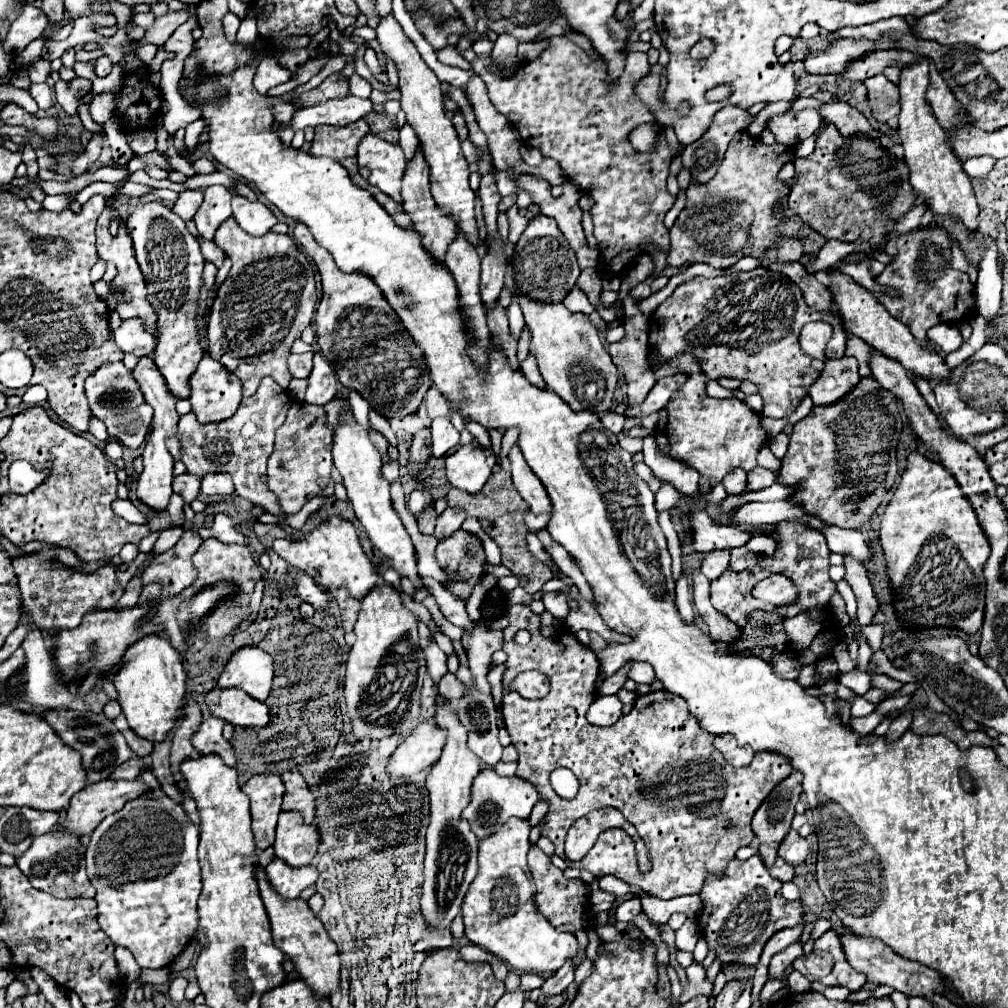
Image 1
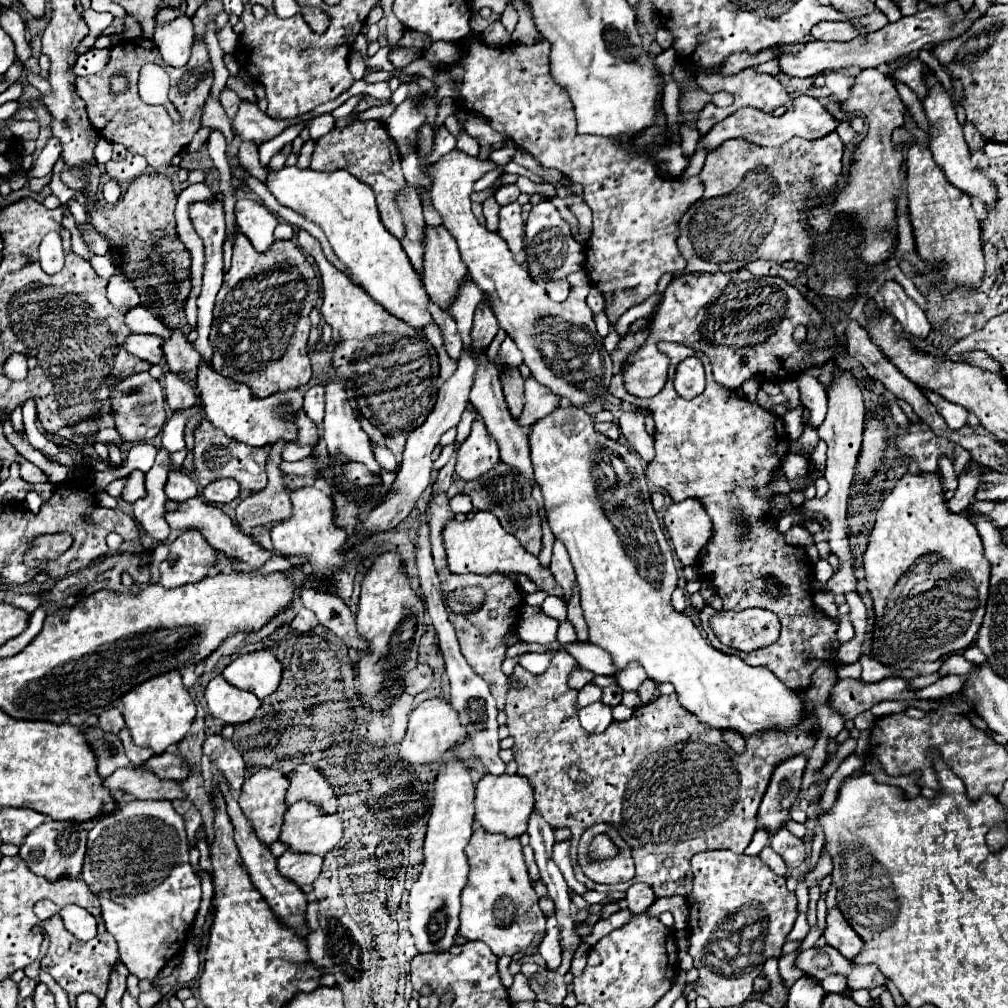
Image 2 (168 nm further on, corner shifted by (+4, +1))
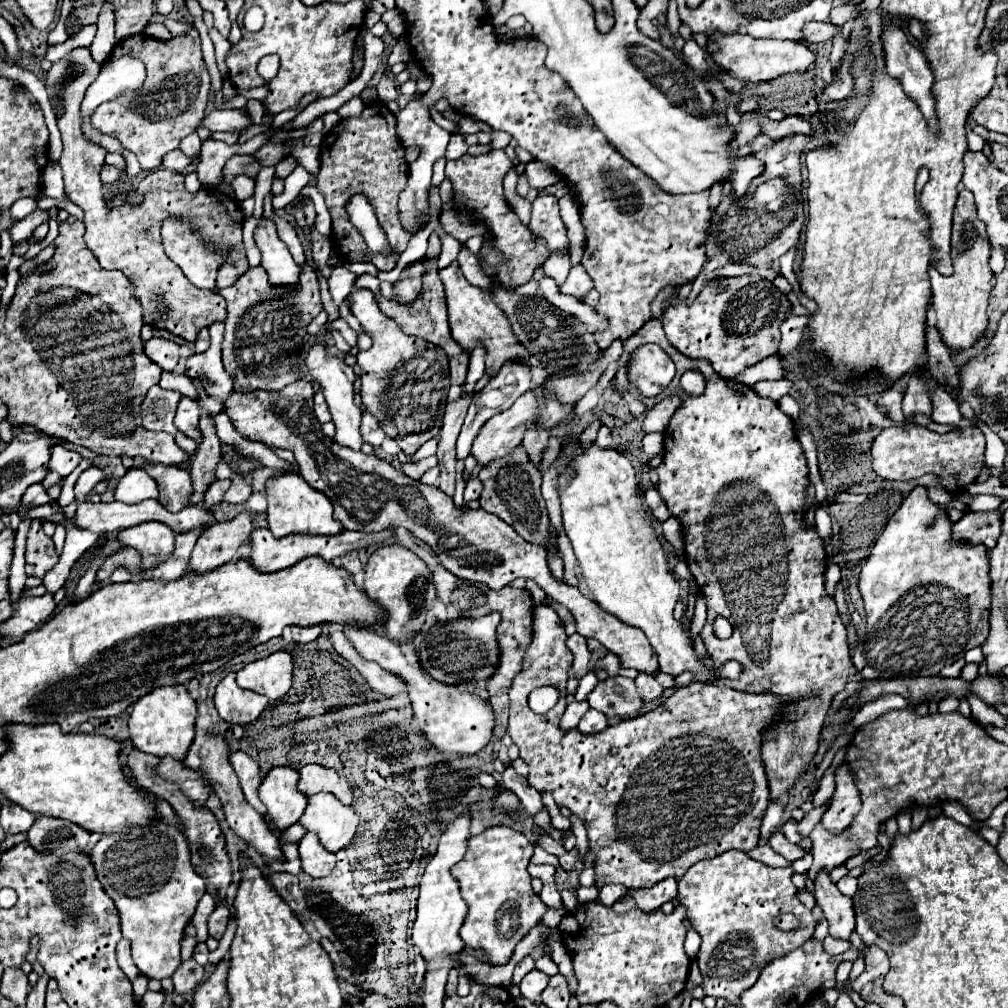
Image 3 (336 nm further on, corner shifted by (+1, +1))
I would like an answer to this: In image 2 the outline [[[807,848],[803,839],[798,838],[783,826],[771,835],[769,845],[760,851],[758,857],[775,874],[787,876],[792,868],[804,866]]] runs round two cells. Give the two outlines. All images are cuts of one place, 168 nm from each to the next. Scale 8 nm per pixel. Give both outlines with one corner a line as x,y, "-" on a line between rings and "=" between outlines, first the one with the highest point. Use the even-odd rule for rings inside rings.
786,827
779,828
779,831
771,835
769,846
784,860
788,870
804,866
808,847
803,839
789,832
=
766,845
766,847
760,851
758,857
760,857
762,862
767,864
770,870
775,872
775,874
782,876
787,876
789,874
788,867
786,866
784,860
782,860
779,854
776,854
776,852
772,850
771,846

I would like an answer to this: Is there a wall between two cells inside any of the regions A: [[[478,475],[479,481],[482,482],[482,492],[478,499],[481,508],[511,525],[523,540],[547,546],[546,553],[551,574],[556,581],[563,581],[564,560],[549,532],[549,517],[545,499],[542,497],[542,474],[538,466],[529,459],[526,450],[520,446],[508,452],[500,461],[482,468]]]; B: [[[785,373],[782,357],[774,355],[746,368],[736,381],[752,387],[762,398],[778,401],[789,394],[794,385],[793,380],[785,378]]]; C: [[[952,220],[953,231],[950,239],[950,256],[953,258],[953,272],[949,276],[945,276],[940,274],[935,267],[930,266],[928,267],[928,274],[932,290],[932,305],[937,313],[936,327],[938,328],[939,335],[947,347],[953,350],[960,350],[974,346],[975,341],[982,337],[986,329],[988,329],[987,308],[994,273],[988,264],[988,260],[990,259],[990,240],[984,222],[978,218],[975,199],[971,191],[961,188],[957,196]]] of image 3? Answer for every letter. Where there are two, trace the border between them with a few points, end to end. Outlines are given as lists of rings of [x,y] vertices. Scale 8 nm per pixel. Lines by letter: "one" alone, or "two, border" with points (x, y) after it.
A: one
B: two, border (784, 378), (758, 381), (752, 387)
C: one

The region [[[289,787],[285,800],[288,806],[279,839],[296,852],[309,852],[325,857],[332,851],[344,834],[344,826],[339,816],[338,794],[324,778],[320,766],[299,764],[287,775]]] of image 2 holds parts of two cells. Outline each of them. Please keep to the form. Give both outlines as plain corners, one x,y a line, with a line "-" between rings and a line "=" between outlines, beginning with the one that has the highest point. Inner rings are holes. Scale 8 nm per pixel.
299,764
287,775
289,787
285,800
290,807
299,800
310,800
319,804
319,808
327,813
338,813
338,794
333,786
324,778
320,766
=
299,800
288,807
279,839
296,852
325,857
344,834
338,813
327,813
310,800

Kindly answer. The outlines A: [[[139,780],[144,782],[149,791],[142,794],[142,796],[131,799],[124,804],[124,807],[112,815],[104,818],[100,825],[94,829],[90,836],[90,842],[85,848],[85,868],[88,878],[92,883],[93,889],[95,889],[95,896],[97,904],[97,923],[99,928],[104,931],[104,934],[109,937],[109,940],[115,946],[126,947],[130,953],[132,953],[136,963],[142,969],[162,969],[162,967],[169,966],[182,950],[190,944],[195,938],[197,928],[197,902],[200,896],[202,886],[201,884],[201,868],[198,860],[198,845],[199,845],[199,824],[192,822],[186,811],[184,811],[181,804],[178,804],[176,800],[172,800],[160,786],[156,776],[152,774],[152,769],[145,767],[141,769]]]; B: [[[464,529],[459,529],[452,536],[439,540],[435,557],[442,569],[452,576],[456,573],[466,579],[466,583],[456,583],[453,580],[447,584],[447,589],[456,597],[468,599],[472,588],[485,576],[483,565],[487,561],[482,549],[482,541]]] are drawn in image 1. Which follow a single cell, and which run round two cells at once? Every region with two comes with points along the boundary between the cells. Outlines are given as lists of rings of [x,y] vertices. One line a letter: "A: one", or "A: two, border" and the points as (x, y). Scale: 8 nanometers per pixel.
A: one
B: one

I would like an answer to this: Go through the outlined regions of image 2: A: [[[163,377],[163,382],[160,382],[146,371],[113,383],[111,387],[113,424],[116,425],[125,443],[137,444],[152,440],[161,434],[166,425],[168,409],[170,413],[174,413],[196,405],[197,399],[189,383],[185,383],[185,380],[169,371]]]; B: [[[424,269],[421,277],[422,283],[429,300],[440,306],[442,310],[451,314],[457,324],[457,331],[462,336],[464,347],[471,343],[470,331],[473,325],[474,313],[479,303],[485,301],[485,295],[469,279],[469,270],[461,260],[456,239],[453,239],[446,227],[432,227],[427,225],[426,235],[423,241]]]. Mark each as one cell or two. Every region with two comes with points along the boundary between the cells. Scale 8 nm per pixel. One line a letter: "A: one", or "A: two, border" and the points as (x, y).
A: two, border (162, 382), (164, 402), (168, 408)
B: two, border (467, 277), (461, 284), (457, 295), (447, 310)

